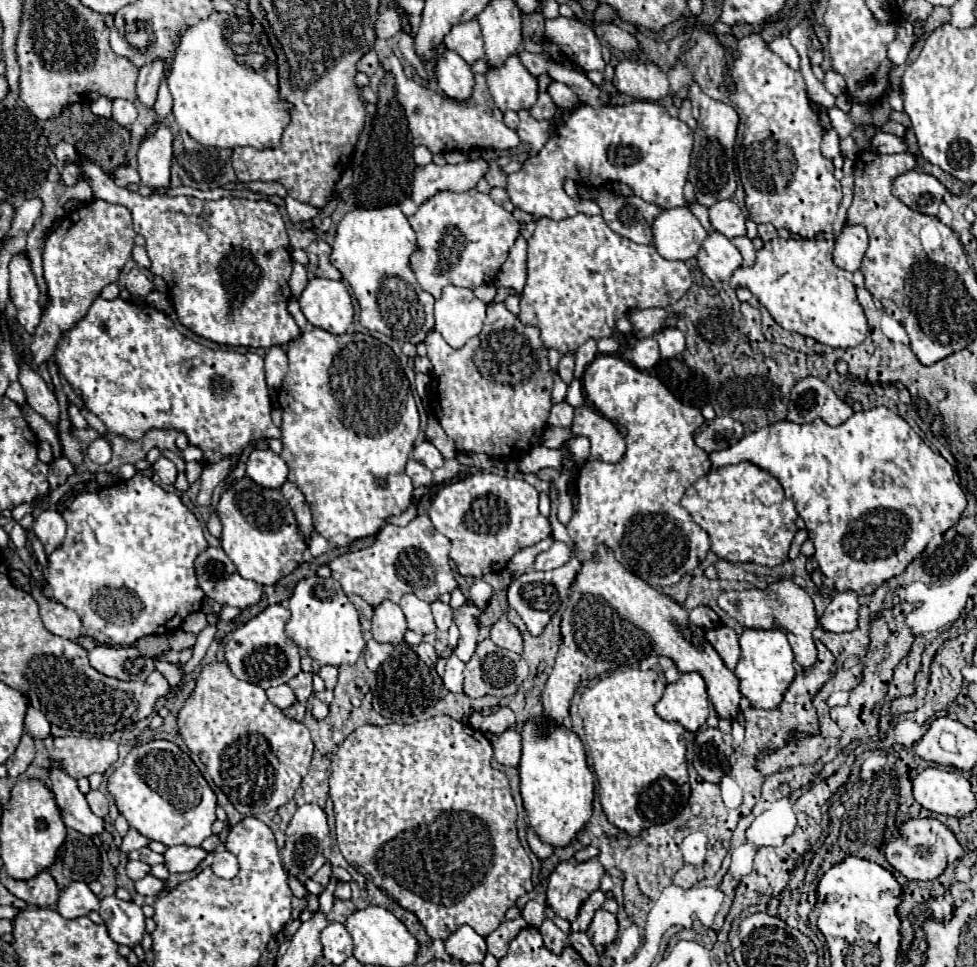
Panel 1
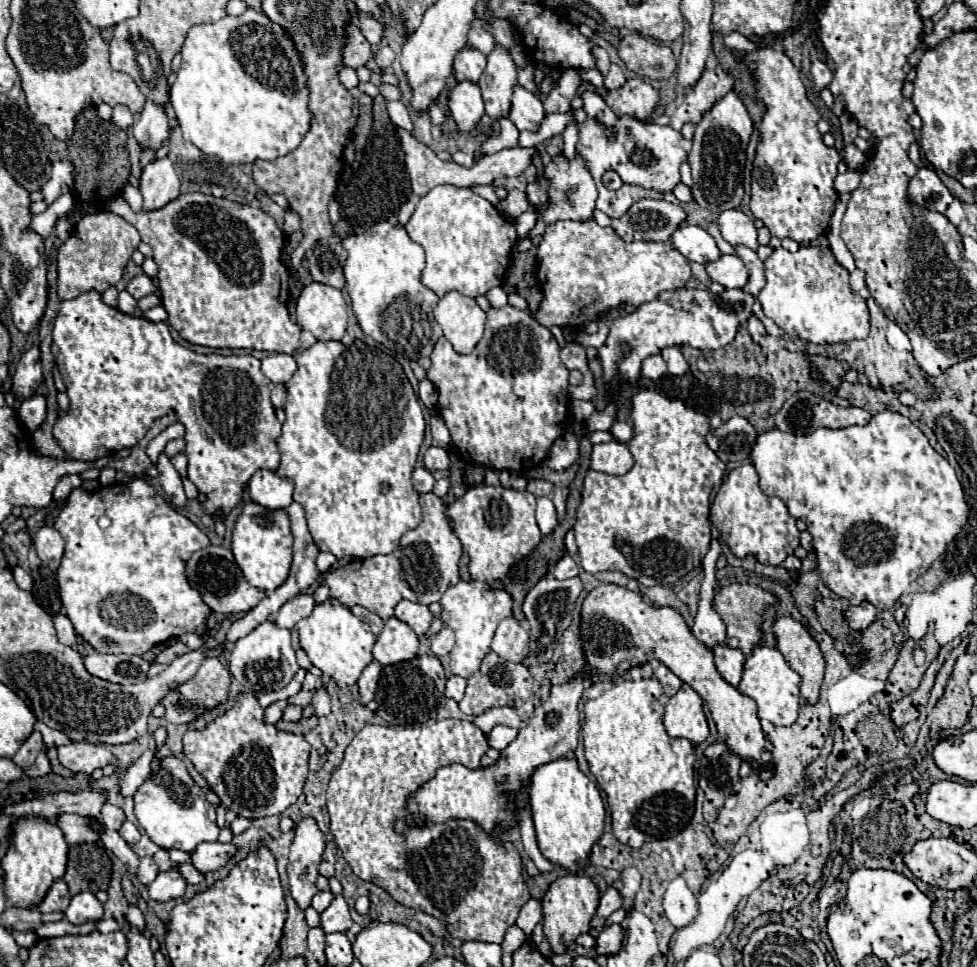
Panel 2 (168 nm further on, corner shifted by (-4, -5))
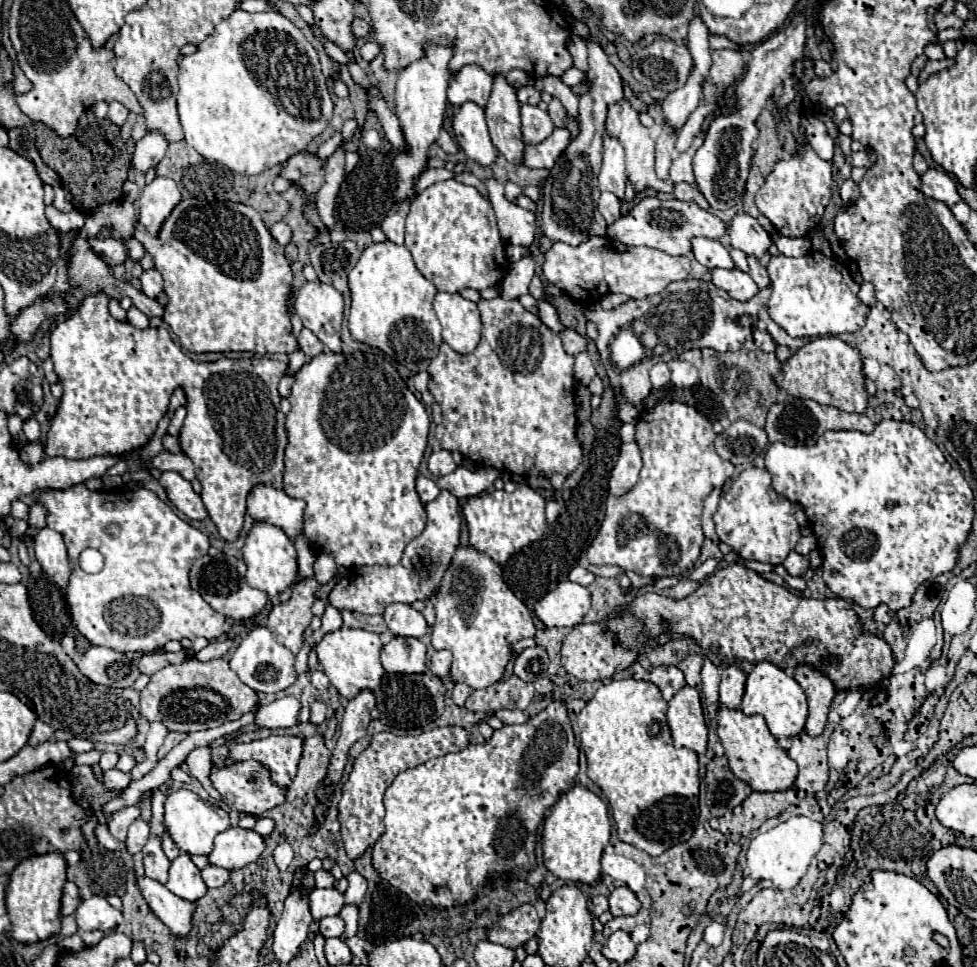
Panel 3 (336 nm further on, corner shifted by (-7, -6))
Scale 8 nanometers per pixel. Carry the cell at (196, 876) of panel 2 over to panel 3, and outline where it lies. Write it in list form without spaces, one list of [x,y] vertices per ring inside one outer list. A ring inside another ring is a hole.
[[[207,865],[203,871],[203,881],[209,889],[215,889],[215,887],[221,887],[229,881],[229,871],[223,869],[223,867],[213,867],[213,865]]]

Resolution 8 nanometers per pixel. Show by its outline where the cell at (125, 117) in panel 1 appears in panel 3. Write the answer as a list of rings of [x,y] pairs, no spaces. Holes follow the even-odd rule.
[[[111,103],[111,105],[109,105],[107,119],[113,121],[115,125],[123,125],[125,119],[127,119],[127,115],[129,115],[129,111],[127,111],[127,107],[123,107],[121,103]]]

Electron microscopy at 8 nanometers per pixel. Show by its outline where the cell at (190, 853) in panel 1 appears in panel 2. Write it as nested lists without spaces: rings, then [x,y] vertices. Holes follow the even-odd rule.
[[[202,842],[196,846],[194,852],[190,852],[190,864],[206,874],[210,870],[222,868],[230,856],[236,854],[236,848],[232,844],[220,844],[220,842]]]

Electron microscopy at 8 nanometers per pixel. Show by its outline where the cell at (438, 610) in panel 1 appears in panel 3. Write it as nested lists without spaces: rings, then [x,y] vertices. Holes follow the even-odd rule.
[[[435,651],[429,663],[429,673],[437,675],[441,681],[445,681],[445,677],[449,677],[449,667],[451,667],[451,651]]]

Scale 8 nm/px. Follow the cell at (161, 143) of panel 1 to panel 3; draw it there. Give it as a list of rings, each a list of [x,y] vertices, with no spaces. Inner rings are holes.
[[[153,179],[139,197],[139,223],[151,233],[161,231],[161,223],[171,215],[173,207],[181,201],[181,191],[173,179]]]

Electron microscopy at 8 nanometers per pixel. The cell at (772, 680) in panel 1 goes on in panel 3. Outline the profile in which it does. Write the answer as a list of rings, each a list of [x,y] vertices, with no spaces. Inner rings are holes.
[[[763,661],[757,663],[755,669],[747,675],[747,683],[745,683],[745,695],[743,695],[743,705],[741,711],[745,715],[763,715],[763,719],[767,721],[769,731],[777,737],[795,737],[803,731],[805,727],[805,719],[807,719],[807,697],[803,693],[803,689],[799,687],[799,683],[789,677],[783,669],[779,669],[777,665]]]

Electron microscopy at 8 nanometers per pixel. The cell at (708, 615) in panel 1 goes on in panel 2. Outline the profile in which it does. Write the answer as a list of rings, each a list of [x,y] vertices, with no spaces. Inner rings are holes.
[[[712,540],[708,554],[704,556],[704,572],[706,578],[702,582],[702,590],[700,590],[700,604],[698,604],[698,612],[694,618],[694,626],[692,632],[694,636],[704,642],[708,648],[714,648],[716,644],[720,644],[726,638],[726,626],[720,618],[720,614],[712,608],[712,600],[714,600],[714,586],[716,586],[716,560],[720,556],[720,544],[718,540]]]

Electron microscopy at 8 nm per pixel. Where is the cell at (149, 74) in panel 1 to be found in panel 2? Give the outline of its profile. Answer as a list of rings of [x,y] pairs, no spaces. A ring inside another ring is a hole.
[[[146,100],[146,106],[140,114],[140,120],[134,126],[134,136],[140,146],[160,148],[162,142],[168,138],[168,118],[162,104]]]

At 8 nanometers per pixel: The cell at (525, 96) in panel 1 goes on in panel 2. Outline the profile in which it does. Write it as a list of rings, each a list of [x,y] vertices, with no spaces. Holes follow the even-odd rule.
[[[514,86],[512,106],[508,118],[518,126],[518,130],[536,132],[544,118],[544,108],[538,94],[526,90],[524,86]]]

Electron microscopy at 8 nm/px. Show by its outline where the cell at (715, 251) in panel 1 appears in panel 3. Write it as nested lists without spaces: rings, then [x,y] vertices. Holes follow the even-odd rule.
[[[713,269],[713,285],[727,291],[737,301],[749,301],[759,293],[759,287],[753,283],[749,273],[739,269]]]

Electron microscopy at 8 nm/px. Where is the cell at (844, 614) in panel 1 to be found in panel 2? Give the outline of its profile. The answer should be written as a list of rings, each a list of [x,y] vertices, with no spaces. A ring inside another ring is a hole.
[[[862,602],[860,606],[850,606],[844,610],[844,618],[852,630],[864,630],[874,622],[874,606],[870,602]]]

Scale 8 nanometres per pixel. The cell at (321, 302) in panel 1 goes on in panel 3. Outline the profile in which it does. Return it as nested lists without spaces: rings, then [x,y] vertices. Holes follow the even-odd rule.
[[[307,281],[297,289],[293,307],[303,327],[311,329],[333,353],[341,353],[339,331],[343,321],[343,295],[333,285]]]

